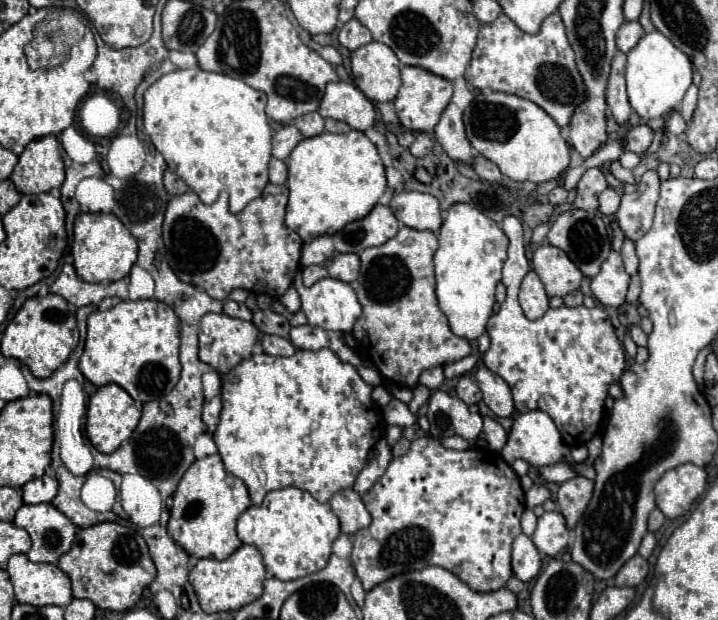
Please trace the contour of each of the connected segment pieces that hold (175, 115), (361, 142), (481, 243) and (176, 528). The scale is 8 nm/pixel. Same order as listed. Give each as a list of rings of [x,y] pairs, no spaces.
[[[193,67],[193,69],[187,69],[187,71],[173,71],[173,73],[167,73],[163,77],[159,77],[147,91],[145,91],[145,103],[143,103],[143,133],[151,139],[151,143],[155,145],[155,149],[163,155],[165,161],[167,161],[167,167],[173,167],[173,171],[199,195],[199,199],[205,203],[205,205],[211,205],[215,203],[215,199],[219,197],[221,191],[227,191],[229,193],[229,211],[231,213],[239,213],[249,201],[257,199],[261,193],[263,193],[263,187],[269,183],[269,177],[267,177],[267,167],[269,167],[269,159],[271,159],[271,125],[269,125],[269,119],[265,115],[265,103],[267,103],[267,97],[249,87],[247,83],[243,83],[241,79],[233,79],[229,75],[221,75],[221,73],[209,73],[209,71],[203,71],[201,67]]]
[[[363,131],[321,133],[301,139],[287,159],[289,167],[289,205],[285,223],[303,241],[319,235],[331,235],[355,219],[363,219],[387,189],[385,167],[377,147]]]
[[[469,203],[449,207],[439,229],[439,249],[435,253],[435,277],[439,307],[449,319],[451,331],[465,339],[477,339],[493,315],[495,287],[501,281],[501,267],[507,259],[509,239],[487,215]]]
[[[219,455],[197,459],[185,471],[183,479],[177,485],[167,533],[175,539],[175,543],[179,543],[189,555],[197,559],[227,559],[233,551],[241,547],[241,541],[235,533],[235,523],[249,505],[251,501],[245,483],[223,469],[223,461]]]

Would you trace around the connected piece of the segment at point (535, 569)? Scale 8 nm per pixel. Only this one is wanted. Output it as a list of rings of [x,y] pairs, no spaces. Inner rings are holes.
[[[517,535],[513,541],[513,549],[511,549],[511,569],[513,575],[519,577],[521,581],[531,581],[539,575],[541,571],[541,557],[537,547],[531,543],[531,539],[527,535]]]

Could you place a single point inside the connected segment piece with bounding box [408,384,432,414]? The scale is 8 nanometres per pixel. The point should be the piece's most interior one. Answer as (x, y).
(421, 394)

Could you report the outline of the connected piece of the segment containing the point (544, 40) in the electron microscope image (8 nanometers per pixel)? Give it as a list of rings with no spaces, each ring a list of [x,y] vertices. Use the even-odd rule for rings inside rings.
[[[503,13],[493,23],[481,25],[473,59],[469,63],[469,73],[465,73],[465,79],[477,89],[489,87],[493,91],[513,93],[537,103],[545,113],[555,119],[561,129],[569,127],[575,109],[587,99],[587,89],[577,69],[575,53],[565,35],[565,25],[559,13],[551,13],[541,23],[535,35],[521,31]]]

